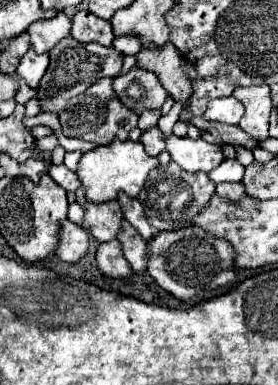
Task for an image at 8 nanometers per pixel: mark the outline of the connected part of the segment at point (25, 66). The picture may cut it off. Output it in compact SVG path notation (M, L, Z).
M31 48L25 58L21 60L19 68L17 68L17 74L31 86L31 88L37 88L39 86L39 80L43 78L45 70L49 66L49 54L35 54L35 50Z

